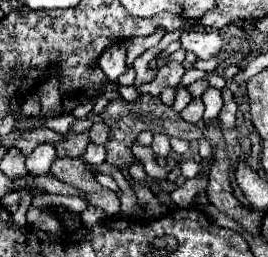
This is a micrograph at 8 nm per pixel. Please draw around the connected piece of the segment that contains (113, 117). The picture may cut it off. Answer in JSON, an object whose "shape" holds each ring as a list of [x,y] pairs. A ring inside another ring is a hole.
{"shape":[[[139,96],[135,102],[125,102],[125,100],[111,100],[107,104],[107,108],[103,110],[103,118],[105,118],[105,124],[111,126],[111,140],[105,144],[105,150],[107,150],[107,164],[123,170],[125,166],[131,166],[135,162],[123,162],[123,160],[131,160],[131,146],[137,138],[139,132],[143,130],[149,130],[153,134],[161,132],[161,134],[167,134],[167,136],[177,136],[177,138],[183,138],[185,136],[207,136],[209,134],[209,126],[205,128],[197,128],[193,124],[187,124],[171,106],[163,106],[159,98],[153,98],[153,96]]]}

